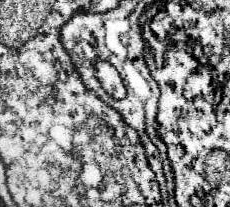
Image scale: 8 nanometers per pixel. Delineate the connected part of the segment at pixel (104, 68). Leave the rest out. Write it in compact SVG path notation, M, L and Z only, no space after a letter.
M101 59L97 61L95 67L97 67L97 77L99 77L103 89L105 89L111 97L123 99L123 97L125 97L125 87L123 87L123 81L121 81L117 69L115 69L111 63L101 61Z

